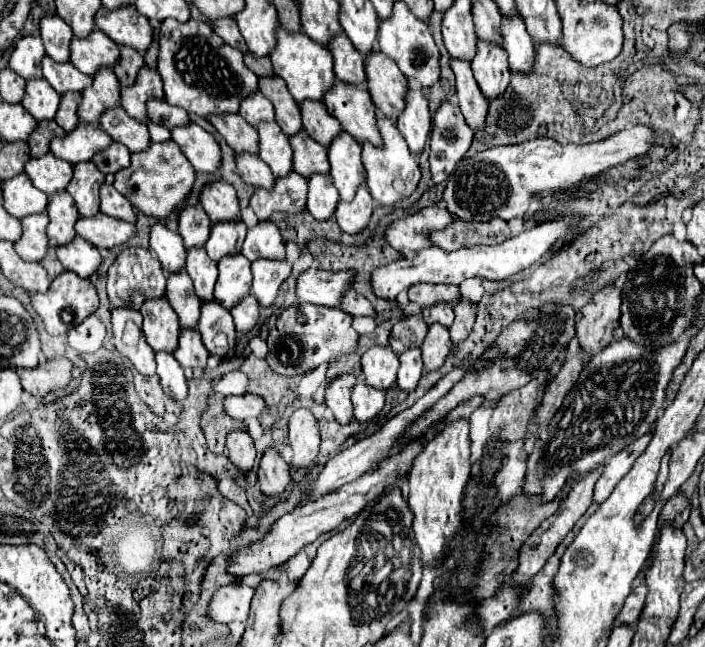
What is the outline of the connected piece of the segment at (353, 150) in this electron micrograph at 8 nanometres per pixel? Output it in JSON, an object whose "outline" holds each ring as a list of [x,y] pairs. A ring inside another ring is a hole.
{"outline":[[[348,132],[338,134],[338,138],[334,138],[334,142],[330,142],[328,146],[330,176],[340,192],[340,198],[346,202],[350,202],[356,194],[356,188],[366,182],[360,150],[360,142]]]}

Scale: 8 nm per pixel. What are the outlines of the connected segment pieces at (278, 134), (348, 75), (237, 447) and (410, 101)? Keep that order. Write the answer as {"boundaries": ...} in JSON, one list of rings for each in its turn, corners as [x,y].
{"boundaries":[[[[258,122],[258,156],[270,166],[276,178],[292,172],[292,148],[288,136],[276,122]]],[[[340,32],[328,42],[328,50],[334,56],[334,76],[336,80],[344,80],[348,84],[364,84],[364,58],[354,50],[352,42]]],[[[244,430],[230,432],[226,438],[226,448],[228,448],[228,458],[238,470],[248,472],[254,466],[256,450],[254,450],[254,442],[248,432]]],[[[410,88],[406,92],[406,106],[402,110],[402,114],[398,116],[398,130],[404,136],[404,140],[410,146],[412,154],[422,152],[428,134],[430,134],[430,126],[432,126],[432,118],[430,118],[430,110],[428,110],[428,100],[424,98],[422,88]]]]}

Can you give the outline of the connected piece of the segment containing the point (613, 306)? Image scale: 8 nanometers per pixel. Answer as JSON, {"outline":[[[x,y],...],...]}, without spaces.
{"outline":[[[612,284],[594,292],[592,300],[580,310],[582,320],[576,326],[576,338],[588,356],[598,354],[612,342],[612,330],[620,318],[620,302],[620,290]]]}

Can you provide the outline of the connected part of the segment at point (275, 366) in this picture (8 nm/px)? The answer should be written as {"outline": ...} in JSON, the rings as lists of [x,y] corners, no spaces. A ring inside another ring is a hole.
{"outline":[[[292,304],[278,318],[268,332],[268,366],[282,376],[302,376],[320,364],[328,364],[342,354],[348,354],[358,344],[358,332],[352,328],[352,316],[340,308]]]}

